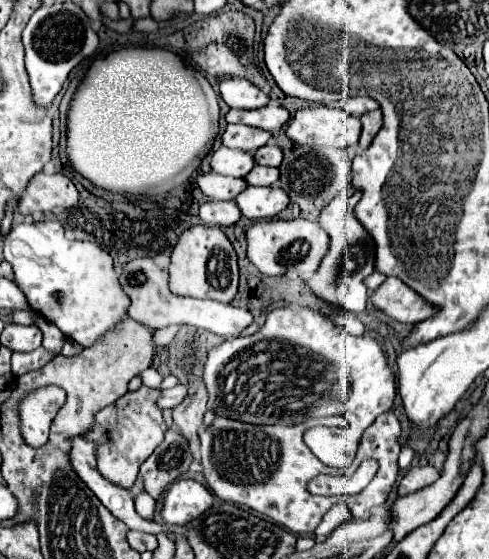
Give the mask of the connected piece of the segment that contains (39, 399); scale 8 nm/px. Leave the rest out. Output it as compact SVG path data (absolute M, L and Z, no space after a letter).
M56 385L34 389L34 393L28 393L22 399L18 405L18 415L21 433L28 445L38 448L48 441L50 423L64 399L66 391Z

